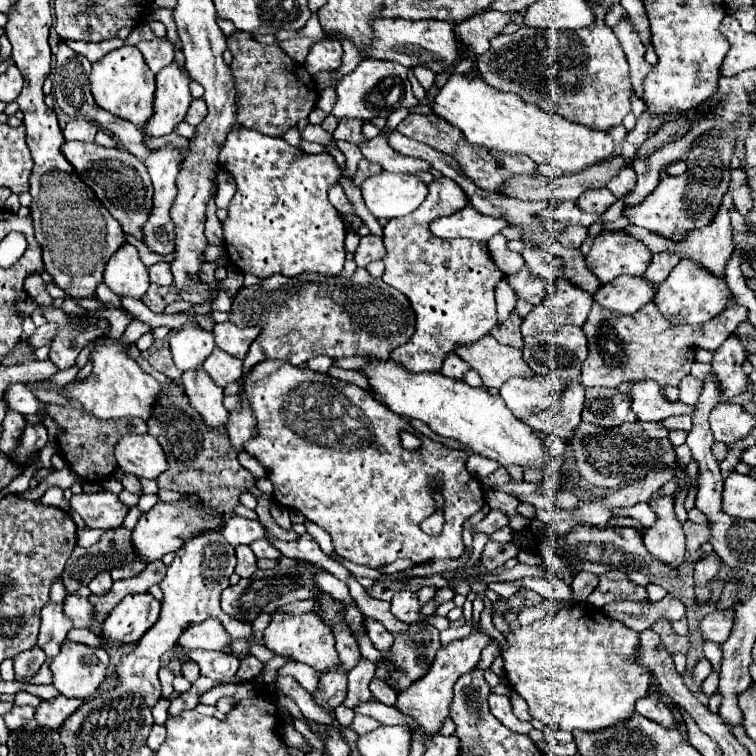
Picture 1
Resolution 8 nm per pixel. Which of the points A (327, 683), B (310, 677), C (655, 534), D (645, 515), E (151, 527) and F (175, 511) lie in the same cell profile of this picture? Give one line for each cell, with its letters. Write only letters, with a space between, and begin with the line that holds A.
A
B
C
D
E F

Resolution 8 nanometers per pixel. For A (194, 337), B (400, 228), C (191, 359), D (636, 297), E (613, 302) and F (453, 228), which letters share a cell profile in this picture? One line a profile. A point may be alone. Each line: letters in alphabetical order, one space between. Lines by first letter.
A C
B
D E
F

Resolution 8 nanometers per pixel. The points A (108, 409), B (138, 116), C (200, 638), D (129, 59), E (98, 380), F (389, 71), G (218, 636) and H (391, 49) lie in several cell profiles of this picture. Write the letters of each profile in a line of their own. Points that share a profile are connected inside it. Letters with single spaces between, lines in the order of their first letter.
A E
B D
C G
F
H

